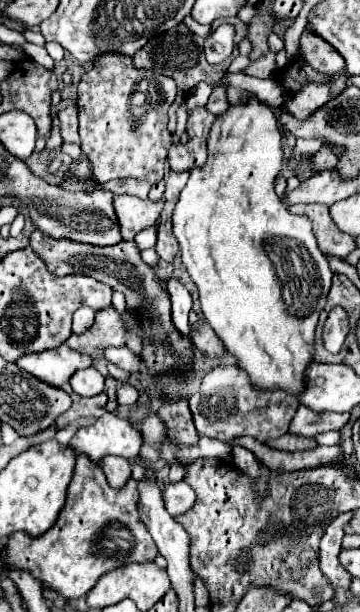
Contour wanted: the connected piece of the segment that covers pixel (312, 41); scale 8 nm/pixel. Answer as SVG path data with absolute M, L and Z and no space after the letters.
M305 31L301 35L301 57L319 73L335 75L343 69L343 57L331 49L321 37L313 35L311 31Z

